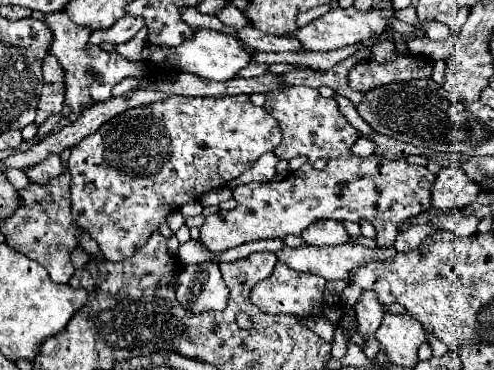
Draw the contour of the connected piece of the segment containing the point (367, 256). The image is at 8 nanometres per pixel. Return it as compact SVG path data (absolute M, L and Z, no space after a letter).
M345 243L345 245L337 245L337 247L313 247L313 245L303 245L297 249L291 247L283 247L281 251L277 251L277 261L289 265L289 269L293 271L305 271L305 273L313 273L319 275L323 279L343 279L347 281L347 275L351 273L351 269L359 267L359 263L369 263L369 261L381 261L381 259L393 259L395 257L395 249L393 247L363 247L363 245L355 245L355 243Z

